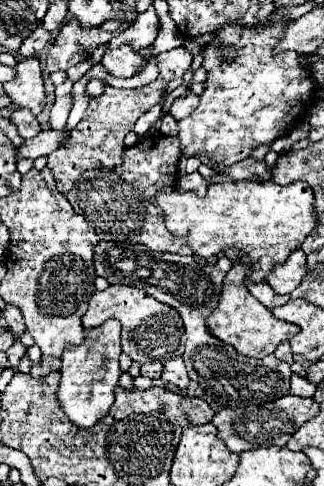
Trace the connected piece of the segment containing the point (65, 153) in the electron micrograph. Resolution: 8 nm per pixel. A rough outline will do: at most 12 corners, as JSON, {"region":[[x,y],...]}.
{"region":[[169,80],[105,86],[69,142],[47,156],[67,194],[91,168],[122,164],[125,136]]}

